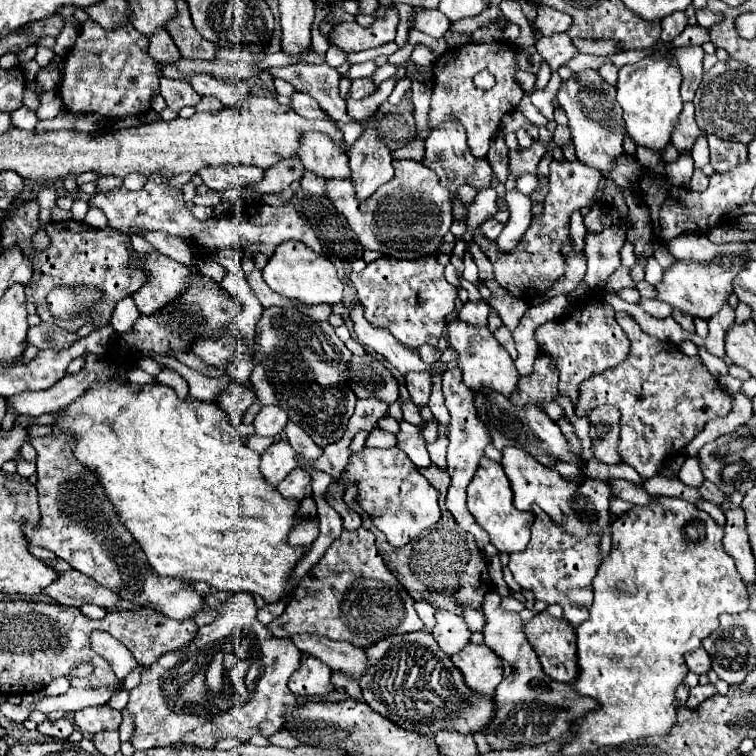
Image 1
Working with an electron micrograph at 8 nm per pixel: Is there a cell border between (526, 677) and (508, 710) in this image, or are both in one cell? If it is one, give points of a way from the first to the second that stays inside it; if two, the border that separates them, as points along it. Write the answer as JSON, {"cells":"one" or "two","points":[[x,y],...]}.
{"cells":"one","points":[[517,686]]}

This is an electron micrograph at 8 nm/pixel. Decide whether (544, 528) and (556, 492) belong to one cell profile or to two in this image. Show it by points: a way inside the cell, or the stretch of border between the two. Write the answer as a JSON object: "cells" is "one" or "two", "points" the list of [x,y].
{"cells":"two","points":[[532,511],[535,506],[538,507],[540,511],[546,512],[546,515],[549,515],[550,519],[554,520],[554,523],[565,528],[571,535]]}

